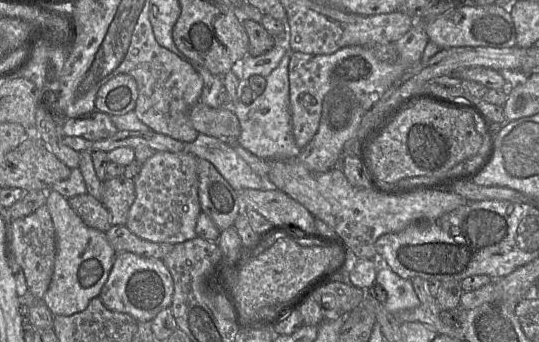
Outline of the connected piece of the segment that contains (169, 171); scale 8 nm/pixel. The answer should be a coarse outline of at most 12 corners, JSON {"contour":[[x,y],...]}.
{"contour":[[157,151],[125,224],[151,242],[197,236],[197,160]]}

